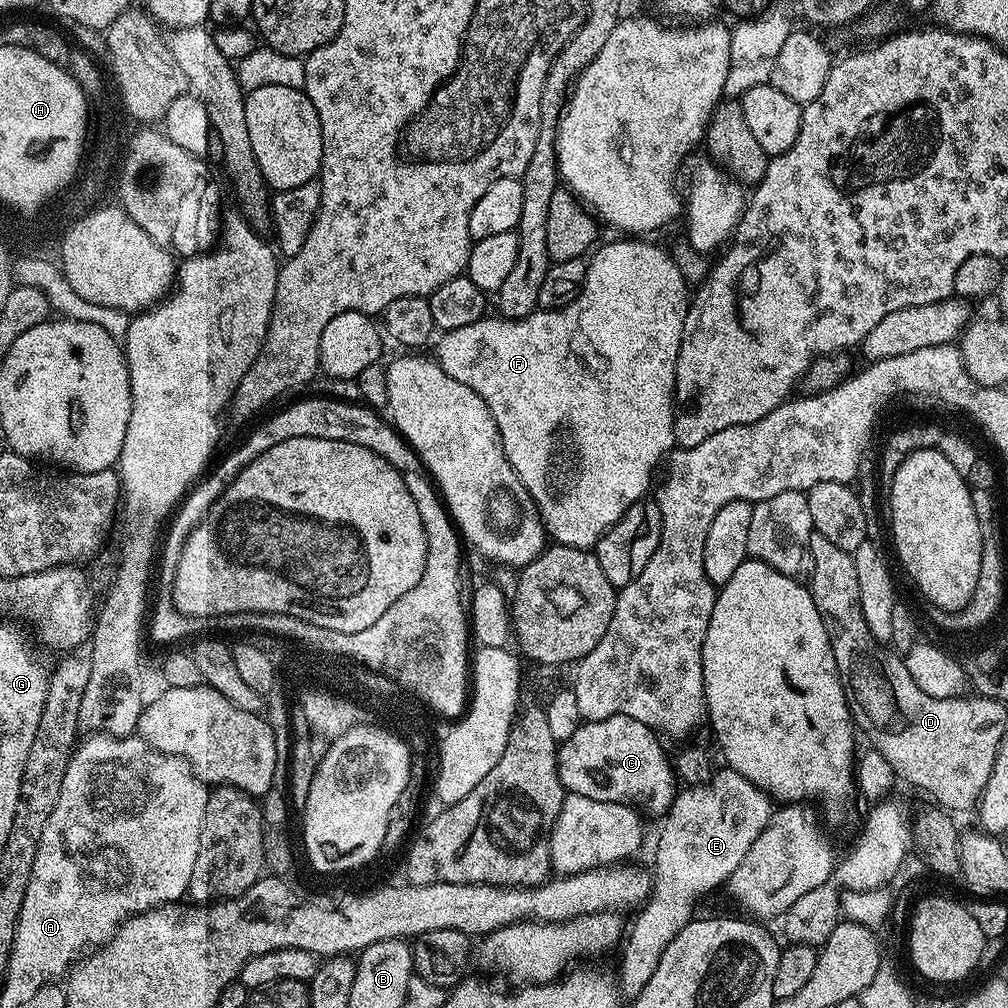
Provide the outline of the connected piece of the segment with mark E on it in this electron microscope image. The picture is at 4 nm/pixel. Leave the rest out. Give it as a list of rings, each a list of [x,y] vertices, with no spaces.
[[[727,766],[713,771],[707,782],[695,786],[688,786],[677,791],[676,798],[668,807],[663,817],[664,825],[660,828],[660,837],[656,840],[656,868],[654,867],[654,880],[652,895],[646,903],[635,913],[636,921],[630,924],[623,941],[624,954],[620,958],[620,972],[618,971],[618,991],[625,1001],[631,1002],[650,982],[654,970],[658,970],[658,962],[662,962],[662,954],[680,930],[693,919],[696,908],[696,899],[712,892],[716,887],[723,885],[734,870],[746,858],[750,846],[771,824],[774,815],[774,801],[768,793],[758,786],[754,786],[742,774],[738,774]]]

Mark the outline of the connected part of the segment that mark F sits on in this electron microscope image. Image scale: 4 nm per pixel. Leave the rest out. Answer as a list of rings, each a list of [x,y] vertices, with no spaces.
[[[644,238],[620,239],[624,240],[612,240],[604,245],[601,243],[591,253],[593,256],[592,260],[587,261],[588,273],[582,290],[576,295],[574,302],[570,302],[566,307],[537,310],[521,320],[485,318],[470,326],[461,326],[459,330],[443,333],[435,341],[436,363],[442,366],[442,370],[446,370],[446,374],[450,374],[450,378],[462,382],[462,386],[470,386],[470,390],[474,390],[474,394],[478,394],[478,398],[486,402],[500,431],[506,458],[520,479],[521,489],[525,493],[529,492],[527,495],[531,503],[540,513],[545,533],[551,539],[553,536],[556,544],[565,544],[570,548],[595,549],[597,547],[595,544],[603,538],[604,532],[610,531],[627,514],[628,507],[636,503],[639,505],[649,495],[648,483],[652,480],[652,471],[655,470],[656,463],[660,459],[661,463],[676,444],[672,421],[676,395],[676,367],[678,350],[682,342],[682,326],[690,303],[690,284],[681,274],[680,266],[675,259],[671,255],[667,256],[658,245],[647,244],[644,241],[647,239]]]

